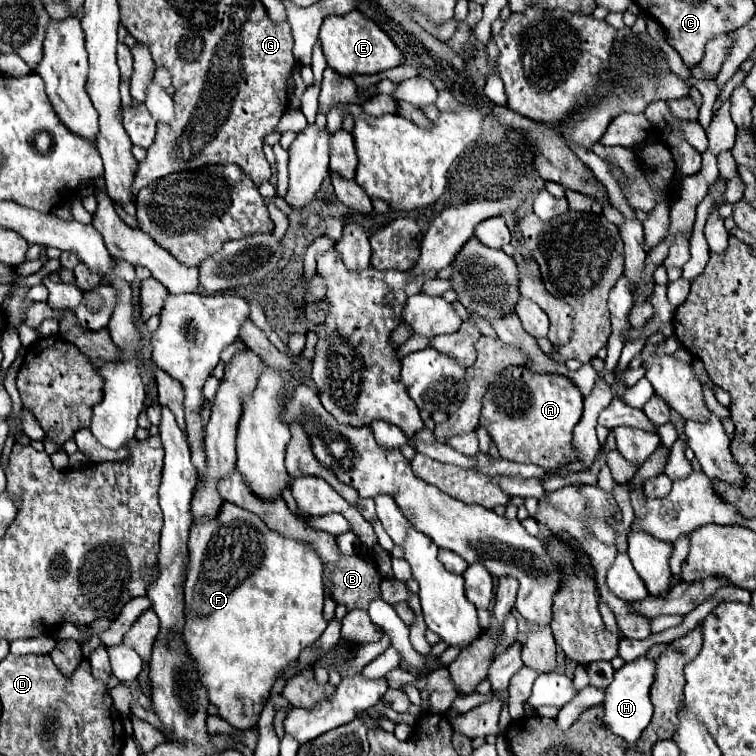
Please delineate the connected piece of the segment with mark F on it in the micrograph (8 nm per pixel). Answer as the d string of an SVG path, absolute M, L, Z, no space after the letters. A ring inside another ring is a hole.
M225 502L215 518L201 520L191 528L189 560L185 628L181 636L185 636L185 646L201 672L209 702L219 710L219 718L237 730L255 728L277 676L327 628L323 618L323 562L309 544L279 536L257 514L241 510L231 502Z

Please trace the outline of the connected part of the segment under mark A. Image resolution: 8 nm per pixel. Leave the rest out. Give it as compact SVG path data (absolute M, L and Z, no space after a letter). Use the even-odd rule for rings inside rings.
M509 366L489 386L479 426L491 434L501 458L537 464L547 472L555 472L577 460L577 452L573 452L573 428L581 412L583 396L565 376L535 374L521 366Z

